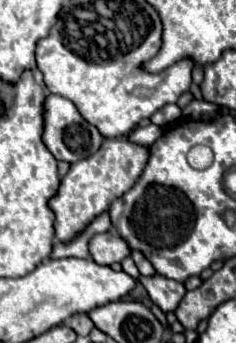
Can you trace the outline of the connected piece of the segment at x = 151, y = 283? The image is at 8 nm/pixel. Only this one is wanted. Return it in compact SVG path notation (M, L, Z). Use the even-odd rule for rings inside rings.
M162 275L140 277L140 281L146 287L146 291L150 293L152 301L162 309L162 313L176 311L176 307L180 305L182 297L186 295L186 289L184 289L182 283L170 281L166 277L162 277Z

